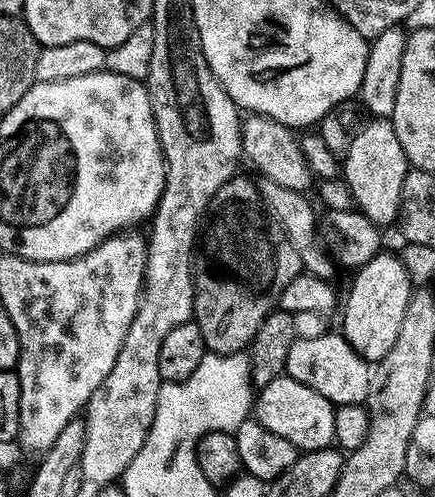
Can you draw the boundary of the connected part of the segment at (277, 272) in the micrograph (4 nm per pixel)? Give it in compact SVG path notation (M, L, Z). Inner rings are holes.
M247 178L229 179L207 205L193 255L193 320L212 354L237 354L250 347L262 322L279 305L279 294L303 270L297 248L277 224L263 226L265 207L259 187Z

